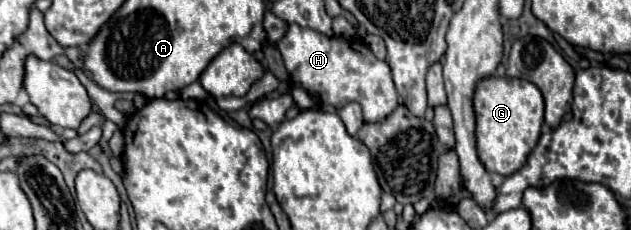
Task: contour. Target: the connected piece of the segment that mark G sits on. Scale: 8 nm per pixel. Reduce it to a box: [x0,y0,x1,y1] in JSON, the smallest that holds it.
[475,77,543,177]

